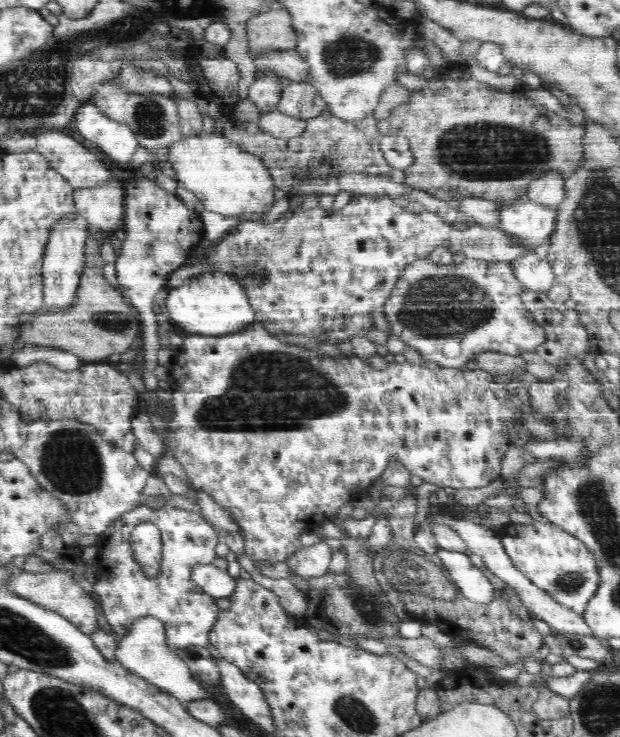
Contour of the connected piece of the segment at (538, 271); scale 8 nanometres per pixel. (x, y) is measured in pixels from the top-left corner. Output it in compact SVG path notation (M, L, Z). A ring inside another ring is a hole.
M541 251L526 252L522 258L511 261L514 275L524 288L533 291L547 291L556 283L551 262Z

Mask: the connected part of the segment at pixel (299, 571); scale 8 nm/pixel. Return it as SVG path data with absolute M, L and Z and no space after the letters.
M321 541L315 546L302 547L297 550L286 561L286 564L296 576L300 576L304 580L324 574L328 575L332 553L330 546Z

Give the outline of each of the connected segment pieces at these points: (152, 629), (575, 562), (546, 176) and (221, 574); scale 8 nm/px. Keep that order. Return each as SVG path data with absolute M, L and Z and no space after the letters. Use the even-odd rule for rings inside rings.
M145 616L137 618L132 624L130 632L119 637L115 648L117 662L131 673L155 684L159 689L165 690L181 702L190 702L198 699L217 699L213 684L202 683L192 675L190 667L182 658L166 645L166 629L164 623L156 617Z
M535 520L532 524L514 524L509 523L504 526L499 532L501 544L510 557L514 566L526 577L530 579L536 586L549 594L549 597L562 604L564 608L583 616L584 610L588 602L595 596L598 590L598 582L600 582L600 575L598 575L598 561L594 557L594 553L572 534L558 529L552 522L548 521L546 524L541 524Z
M552 169L542 173L528 187L527 196L530 201L556 207L565 197L562 173Z
M212 563L196 565L192 569L191 579L214 599L229 598L235 591L237 582L228 571L220 570Z

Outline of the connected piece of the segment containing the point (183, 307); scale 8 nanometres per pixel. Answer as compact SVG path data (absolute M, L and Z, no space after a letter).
M207 270L172 289L165 299L168 318L188 334L220 336L241 331L257 320L248 295L235 276Z

